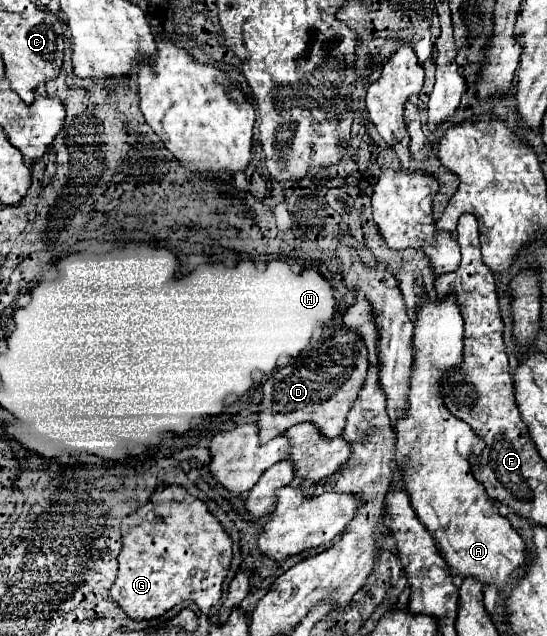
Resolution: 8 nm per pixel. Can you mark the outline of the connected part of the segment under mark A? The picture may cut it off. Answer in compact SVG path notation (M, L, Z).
M421 298L415 316L415 362L409 386L409 408L399 424L395 424L395 462L403 466L401 480L411 506L421 524L441 546L447 566L461 578L477 578L483 584L501 588L509 582L511 574L525 564L525 544L509 520L499 514L497 506L489 500L485 486L473 474L469 460L471 456L481 456L485 442L471 430L471 426L457 420L439 398L439 382L443 380L443 374L459 368L461 362L463 318L455 298L445 298L445 302Z

